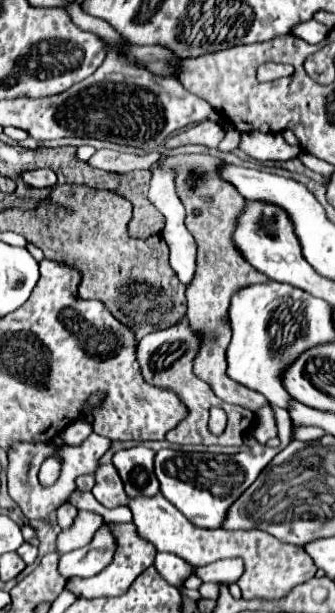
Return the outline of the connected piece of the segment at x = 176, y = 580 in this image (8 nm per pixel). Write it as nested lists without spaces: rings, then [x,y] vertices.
[[[157,552],[156,570],[158,570],[160,576],[162,576],[166,582],[170,582],[172,586],[182,586],[182,582],[191,574],[193,568],[174,554]]]

